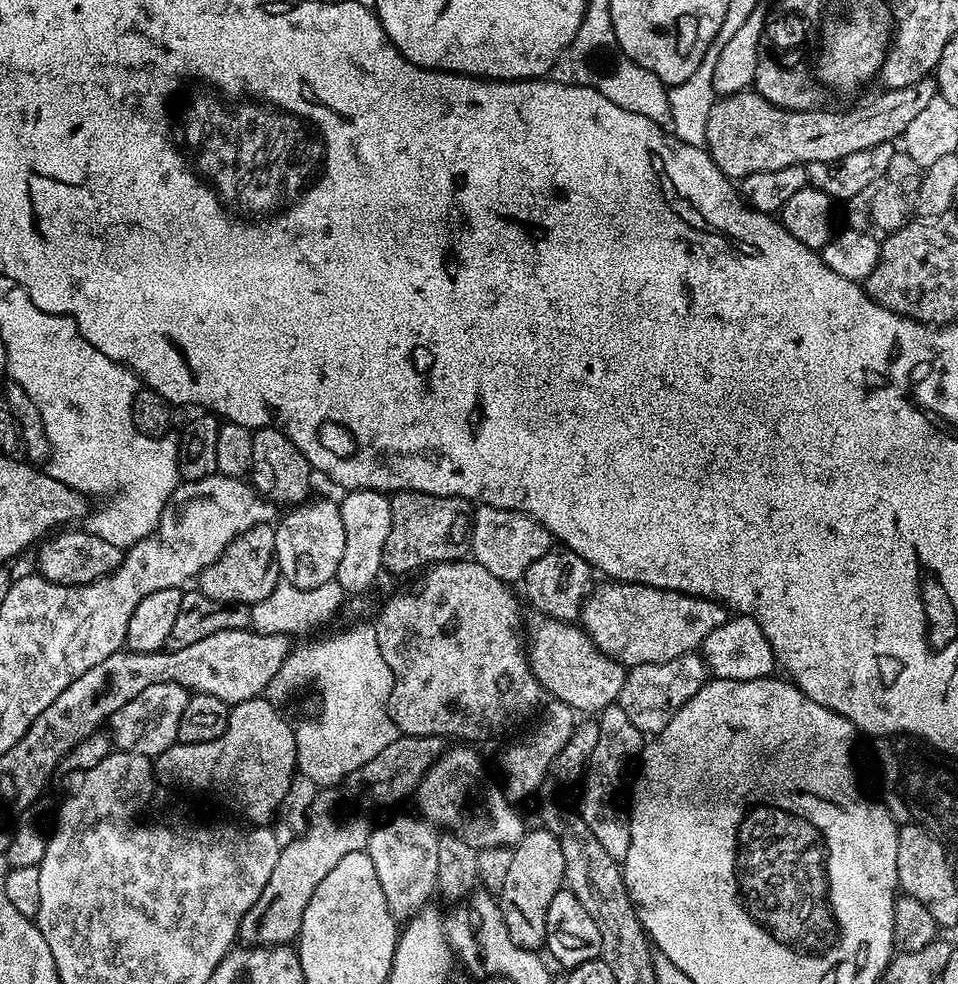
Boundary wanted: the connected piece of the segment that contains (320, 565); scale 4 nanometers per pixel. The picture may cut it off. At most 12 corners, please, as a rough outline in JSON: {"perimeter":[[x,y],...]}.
{"perimeter":[[335,499],[289,507],[275,525],[281,577],[335,580],[346,526]]}

